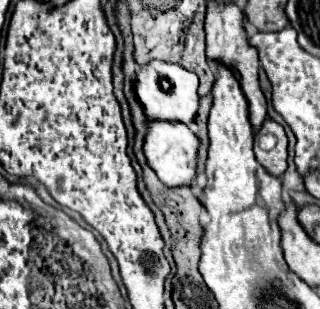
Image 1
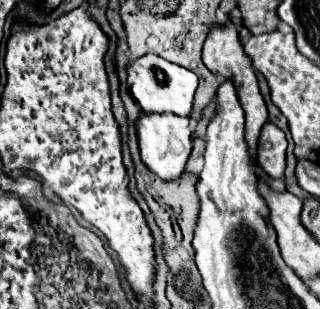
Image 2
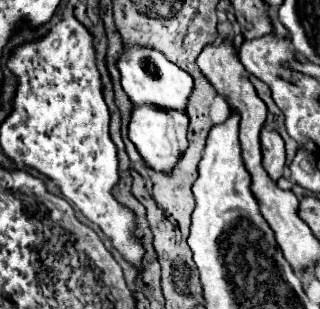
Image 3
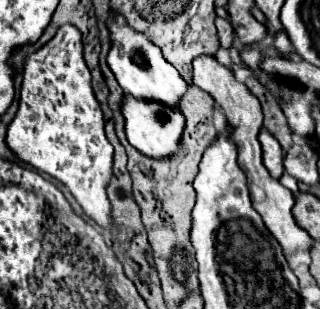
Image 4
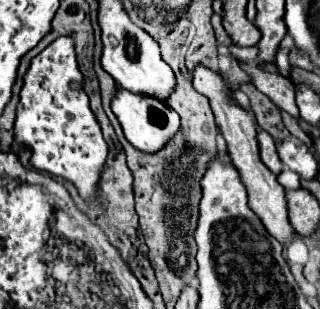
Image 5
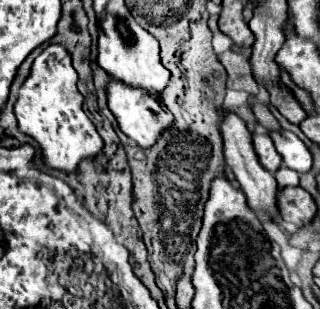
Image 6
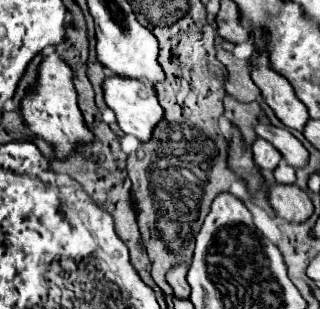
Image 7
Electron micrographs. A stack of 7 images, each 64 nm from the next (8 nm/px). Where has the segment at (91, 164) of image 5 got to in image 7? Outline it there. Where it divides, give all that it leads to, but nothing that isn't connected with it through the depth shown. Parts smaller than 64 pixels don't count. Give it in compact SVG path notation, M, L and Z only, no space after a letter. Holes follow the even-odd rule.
M54 48L44 50L38 82L32 90L28 90L26 98L22 100L20 112L24 116L26 128L30 128L36 136L48 140L54 146L58 158L66 158L70 152L74 152L78 142L92 140L92 132L88 132L88 128L82 124L82 114L78 110L76 90L72 84L72 70Z

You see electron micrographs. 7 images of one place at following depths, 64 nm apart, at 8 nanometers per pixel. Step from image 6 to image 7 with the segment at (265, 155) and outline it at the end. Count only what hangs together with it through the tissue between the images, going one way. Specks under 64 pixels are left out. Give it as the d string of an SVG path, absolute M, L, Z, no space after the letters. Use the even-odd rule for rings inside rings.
M256 138L254 146L252 146L252 158L254 158L254 164L258 168L264 168L264 170L274 170L280 162L280 152L266 140L262 138Z

